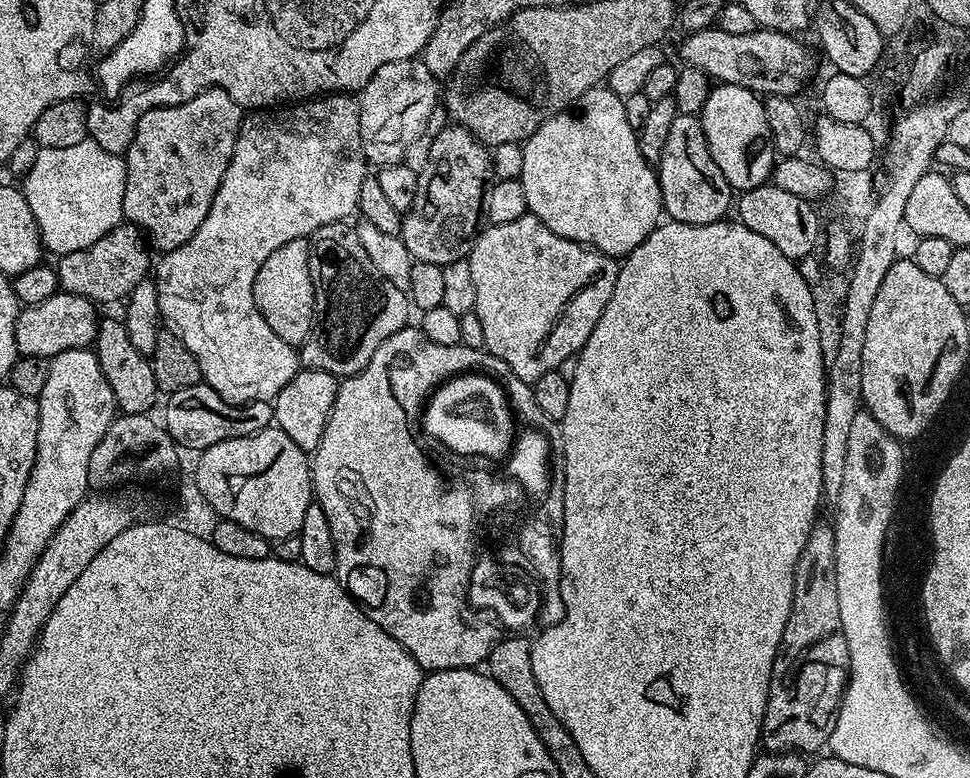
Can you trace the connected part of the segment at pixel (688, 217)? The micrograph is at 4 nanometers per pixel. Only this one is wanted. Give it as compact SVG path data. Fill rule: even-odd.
M677 114L670 125L658 165L660 203L669 221L678 224L719 224L734 204L734 190L714 166L699 115Z

